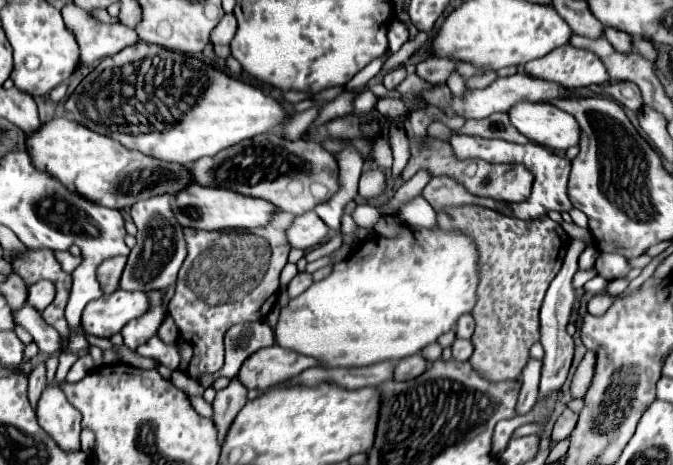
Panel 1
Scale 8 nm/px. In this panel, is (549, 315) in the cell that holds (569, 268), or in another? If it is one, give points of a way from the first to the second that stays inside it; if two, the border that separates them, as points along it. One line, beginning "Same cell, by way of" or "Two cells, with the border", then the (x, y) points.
Same cell, by way of (554, 292)

